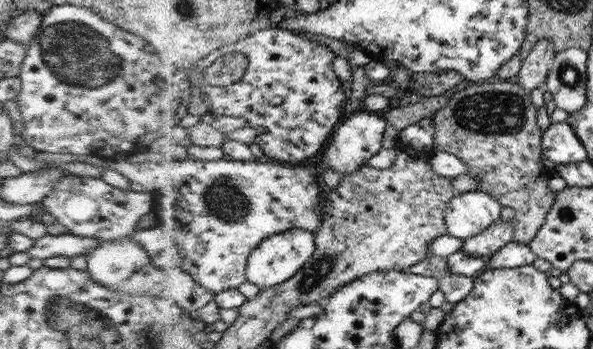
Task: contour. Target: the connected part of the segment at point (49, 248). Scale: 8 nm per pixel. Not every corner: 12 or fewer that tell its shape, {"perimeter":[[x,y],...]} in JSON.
{"perimeter":[[47,234],[27,253],[40,260],[88,254],[101,239]]}

